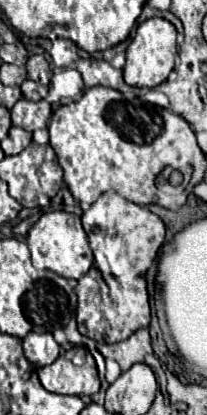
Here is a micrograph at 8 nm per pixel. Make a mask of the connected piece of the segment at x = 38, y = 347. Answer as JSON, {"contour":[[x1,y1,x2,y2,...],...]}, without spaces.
{"contour":[[30,333,24,337,24,355,34,367,40,369,58,359,60,345,54,341,52,333]]}

